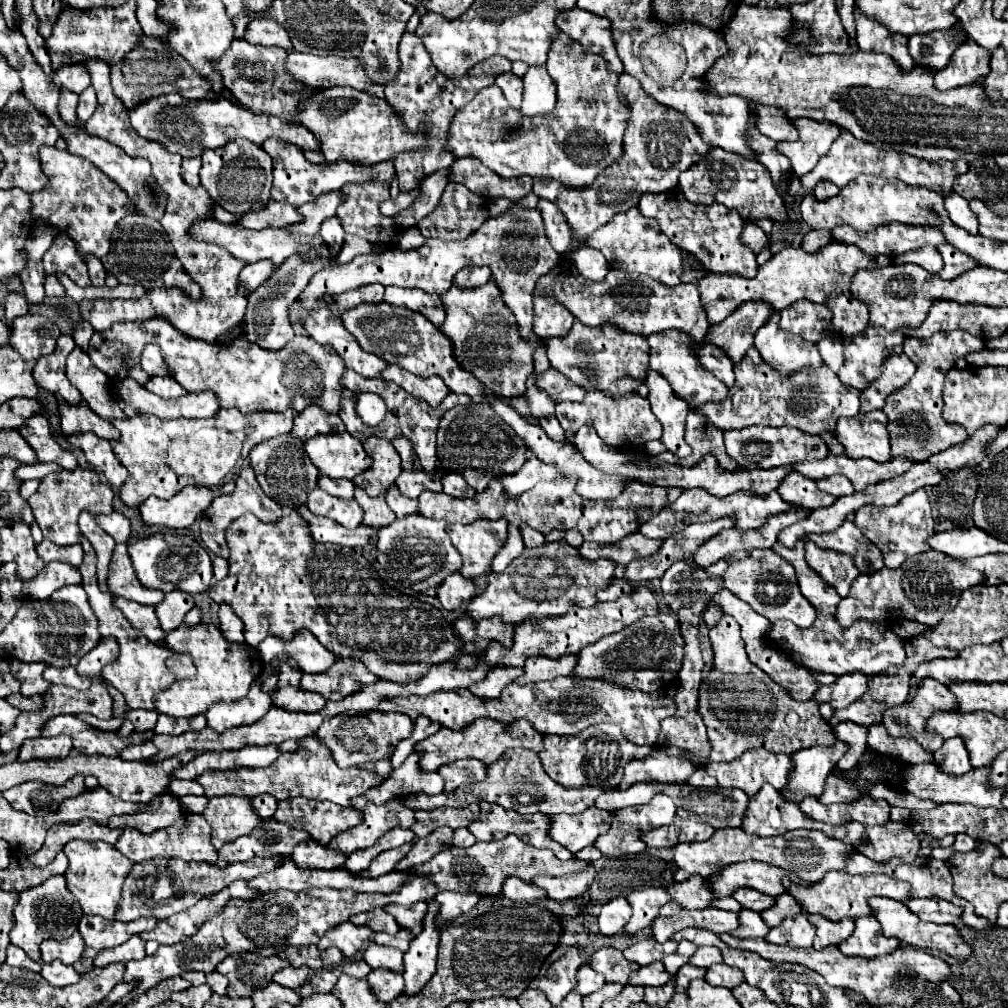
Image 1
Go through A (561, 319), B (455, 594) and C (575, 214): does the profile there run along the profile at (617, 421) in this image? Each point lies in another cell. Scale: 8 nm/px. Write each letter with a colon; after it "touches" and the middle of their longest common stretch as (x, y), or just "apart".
A: apart
B: apart
C: apart

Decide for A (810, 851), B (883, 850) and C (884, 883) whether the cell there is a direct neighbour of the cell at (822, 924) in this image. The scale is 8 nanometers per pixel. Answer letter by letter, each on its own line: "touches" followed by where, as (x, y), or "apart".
A: apart
B: apart
C: touches (829, 919)

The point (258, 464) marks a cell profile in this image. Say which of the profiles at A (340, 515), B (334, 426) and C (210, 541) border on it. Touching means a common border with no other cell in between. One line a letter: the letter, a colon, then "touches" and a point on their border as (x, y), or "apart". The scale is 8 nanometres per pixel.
A: touches (308, 496)
B: touches (296, 436)
C: touches (263, 490)

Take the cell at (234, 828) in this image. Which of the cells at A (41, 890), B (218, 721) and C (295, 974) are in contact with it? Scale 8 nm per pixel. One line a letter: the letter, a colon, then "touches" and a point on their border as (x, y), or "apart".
A: apart
B: apart
C: apart

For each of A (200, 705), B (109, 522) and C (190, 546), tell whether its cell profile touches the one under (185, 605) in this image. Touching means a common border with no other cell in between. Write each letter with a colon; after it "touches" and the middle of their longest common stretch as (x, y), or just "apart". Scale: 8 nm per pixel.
A: touches (174, 630)
B: apart
C: touches (180, 590)

